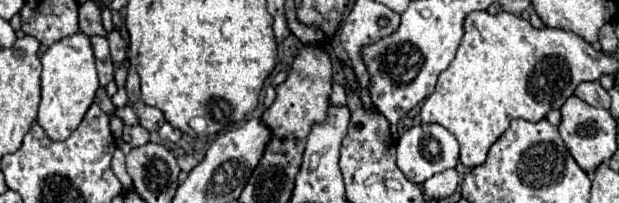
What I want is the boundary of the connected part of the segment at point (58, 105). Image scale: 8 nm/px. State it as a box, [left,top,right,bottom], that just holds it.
[38,32,98,140]

